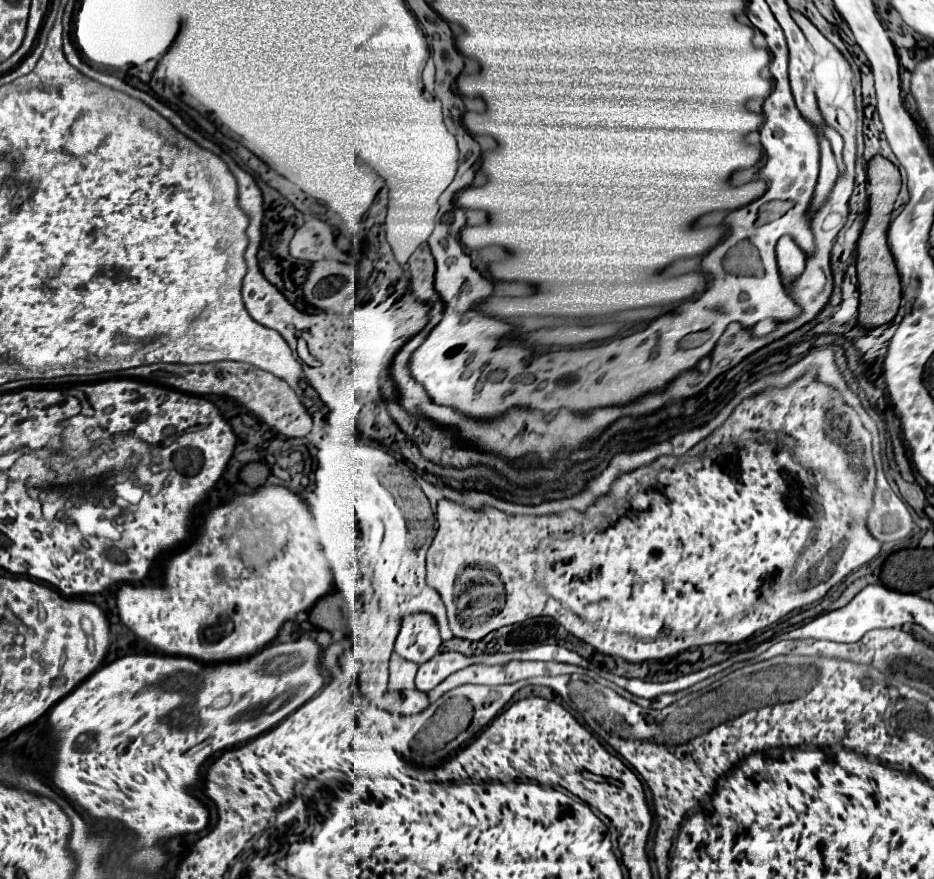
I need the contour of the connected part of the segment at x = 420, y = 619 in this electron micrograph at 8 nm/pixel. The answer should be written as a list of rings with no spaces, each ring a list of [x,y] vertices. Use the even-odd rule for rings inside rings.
[[[414,612],[404,618],[394,650],[406,660],[422,664],[440,652],[440,644],[442,638],[436,618],[426,612]]]

